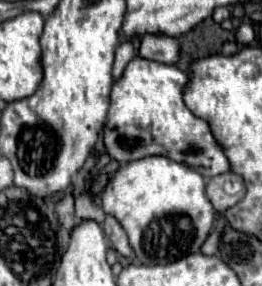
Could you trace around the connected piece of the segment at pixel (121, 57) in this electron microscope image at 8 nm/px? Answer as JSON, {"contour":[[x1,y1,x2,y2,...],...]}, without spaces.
{"contour":[[123,40,121,46,115,52,115,64,113,64,113,78,117,80,123,72,123,68,127,66,127,62,135,56,135,44,131,40]]}

